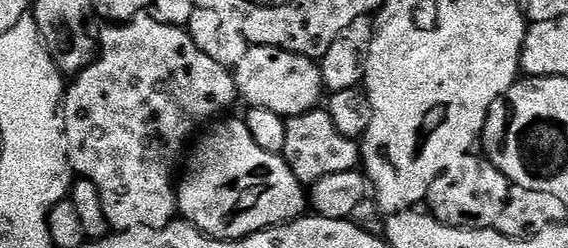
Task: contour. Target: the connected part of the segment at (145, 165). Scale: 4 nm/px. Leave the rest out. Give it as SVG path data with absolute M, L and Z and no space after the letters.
M139 16L130 22L105 27L107 30L102 38L100 34L100 49L95 62L82 70L71 81L74 82L71 86L69 83L61 109L69 169L73 173L75 170L78 178L86 178L100 188L104 216L108 216L108 224L114 232L136 228L163 230L175 221L178 192L170 174L177 175L187 157L186 141L190 134L197 135L219 117L217 114L221 110L228 109L240 98L233 73L222 63L212 60L212 56L204 56L190 38L189 29L150 17Z

